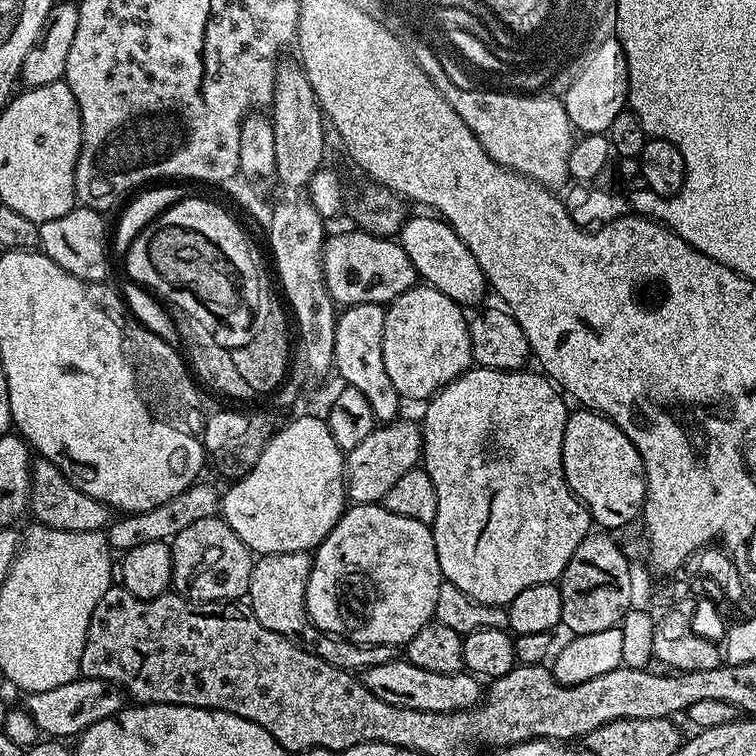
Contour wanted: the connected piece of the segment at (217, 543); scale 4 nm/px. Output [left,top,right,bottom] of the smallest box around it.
[170,515,254,602]

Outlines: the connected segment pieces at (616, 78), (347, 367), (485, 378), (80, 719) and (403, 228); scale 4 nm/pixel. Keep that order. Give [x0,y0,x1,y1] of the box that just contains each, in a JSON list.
[[562,38,628,133],[334,304,402,422],[422,366,594,606],[26,678,126,738],[398,214,486,306]]

